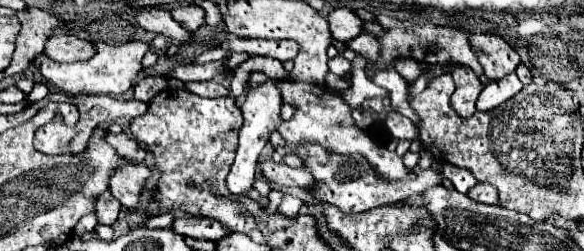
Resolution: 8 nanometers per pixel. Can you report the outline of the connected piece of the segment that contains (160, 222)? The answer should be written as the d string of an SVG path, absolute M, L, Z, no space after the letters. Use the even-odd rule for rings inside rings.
M168 211L168 213L160 213L160 215L154 215L152 219L148 219L146 227L150 227L150 229L168 229L168 227L172 227L172 223L174 223L174 215Z

